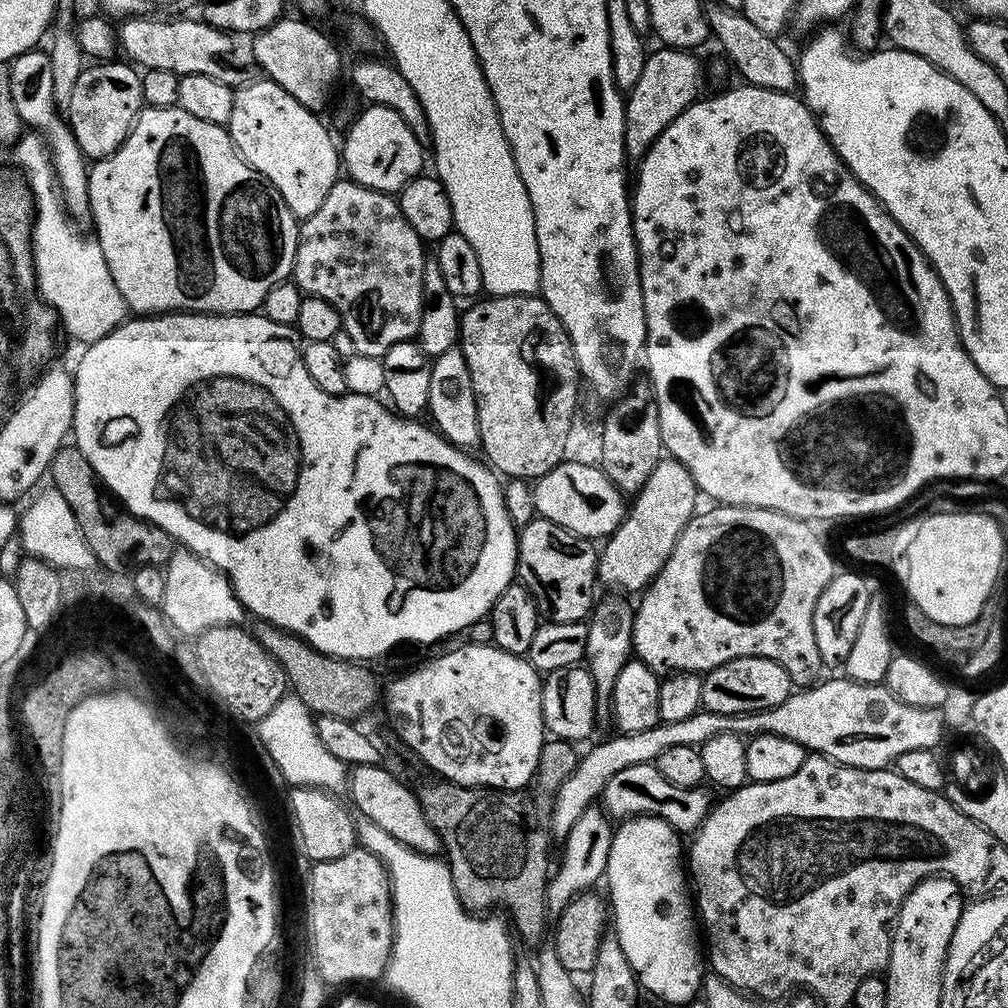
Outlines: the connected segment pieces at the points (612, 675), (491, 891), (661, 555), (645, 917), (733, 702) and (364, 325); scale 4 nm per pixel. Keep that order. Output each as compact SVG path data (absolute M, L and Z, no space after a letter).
M621 593L606 594L593 607L588 620L587 650L585 661L594 678L596 700L595 716L599 727L612 728L615 723L615 712L612 706L612 692L616 686L616 678L631 655L632 626L635 620L635 607Z
M552 738L545 743L544 748L541 750L540 767L538 771L538 783L544 792L548 792L548 796L544 792L540 792L536 796L536 800L531 796L528 790L506 792L501 791L499 788L461 788L459 786L443 786L444 788L428 788L422 792L422 803L424 811L428 813L428 819L432 821L432 825L436 831L440 833L440 839L443 847L448 848L448 856L446 855L446 863L452 869L452 881L456 887L458 898L463 902L465 908L471 910L473 913L480 914L485 910L484 908L492 908L495 904L501 904L502 907L508 908L512 920L519 932L519 934L528 942L538 941L546 930L546 920L548 921L548 913L546 911L546 887L550 879L550 868L548 870L548 847L554 843L553 837L550 835L550 796L549 794L555 793L556 789L560 787L560 783L564 781L576 766L578 759L577 753L572 753L573 745L567 740L559 738Z
M660 459L650 478L646 478L639 492L635 493L632 509L629 512L627 509L616 532L603 541L598 556L599 583L603 587L605 584L608 590L619 590L624 594L639 593L647 588L672 553L680 532L697 511L696 496L696 480L687 466L680 460Z
M629 816L621 824L624 825L617 827L612 833L606 871L610 920L612 924L616 923L614 935L633 968L639 987L645 993L648 991L650 995L657 996L668 1004L688 1004L696 995L701 995L706 976L705 973L700 973L699 960L702 960L702 956L701 953L700 956L696 953L696 936L692 933L694 904L690 899L690 884L682 863L681 833L660 816Z
M743 656L706 673L702 679L702 708L705 712L731 716L761 712L786 702L786 698L792 695L793 691L794 685L790 674L777 660L761 656Z
M340 178L337 179L334 186L330 186L330 194L326 194L326 202L322 202L322 206L318 206L318 210L314 210L314 214L303 217L291 279L300 287L301 293L322 298L326 302L330 302L330 306L334 306L334 310L338 310L343 335L345 337L348 335L352 339L352 344L356 347L353 349L359 355L380 358L395 343L411 341L417 335L426 299L426 291L424 292L424 248L426 248L425 241L421 240L418 234L414 234L410 222L406 222L406 218L402 214L399 203L389 193L367 188L351 178Z

